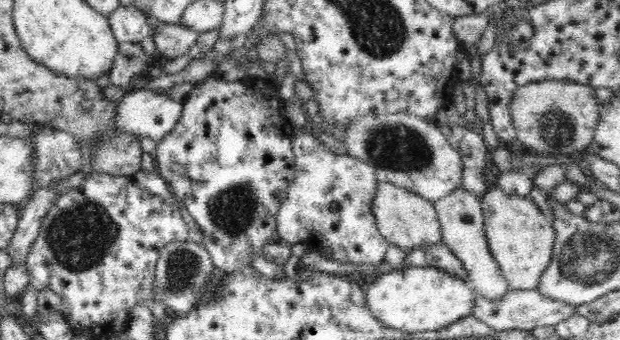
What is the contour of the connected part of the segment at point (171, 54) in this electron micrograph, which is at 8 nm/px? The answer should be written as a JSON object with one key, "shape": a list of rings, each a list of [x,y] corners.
{"shape":[[[163,24],[152,31],[152,36],[156,50],[169,60],[173,60],[179,55],[187,55],[200,34],[181,24]]]}

